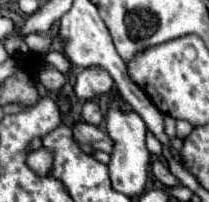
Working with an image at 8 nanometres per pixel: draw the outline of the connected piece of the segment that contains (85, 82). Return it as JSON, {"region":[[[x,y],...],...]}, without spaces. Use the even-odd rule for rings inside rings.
{"region":[[[88,67],[76,75],[74,93],[78,99],[90,101],[90,99],[96,99],[100,95],[106,95],[112,87],[114,87],[112,77],[104,69]]]}

